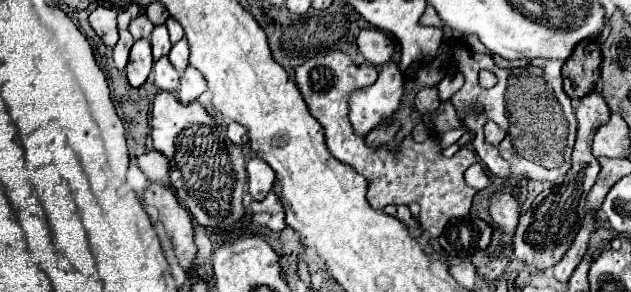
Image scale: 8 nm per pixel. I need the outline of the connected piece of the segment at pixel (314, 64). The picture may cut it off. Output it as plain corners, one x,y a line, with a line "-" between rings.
328,51
324,55
314,55
306,59
296,69
298,89
310,109
310,115
322,123
326,145
330,153
342,163
350,165
368,181
366,199
375,210
383,210
386,205
420,205
420,221
424,231
432,237
440,237
444,225
452,217
466,217
474,197
474,189
466,189
464,171
476,163
476,155
462,147
452,159
444,157
436,141
430,137
424,143
416,143
406,137
400,151
392,153
388,149
368,149
362,137
356,137
348,121
348,97
354,89
368,87
374,77
378,77
376,67
356,67
346,53

